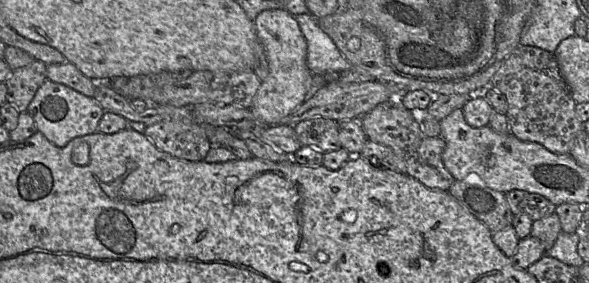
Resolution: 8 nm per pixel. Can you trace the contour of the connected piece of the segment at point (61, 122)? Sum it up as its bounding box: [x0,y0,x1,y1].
[27,79,104,147]

